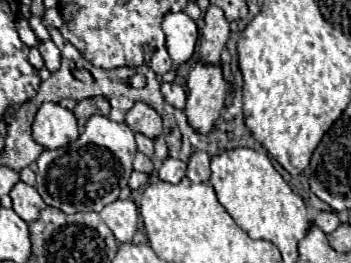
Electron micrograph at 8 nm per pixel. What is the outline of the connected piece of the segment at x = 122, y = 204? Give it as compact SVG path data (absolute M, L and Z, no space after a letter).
M130 199L114 201L100 211L102 221L112 229L114 237L120 243L132 241L132 235L138 229L139 210Z

